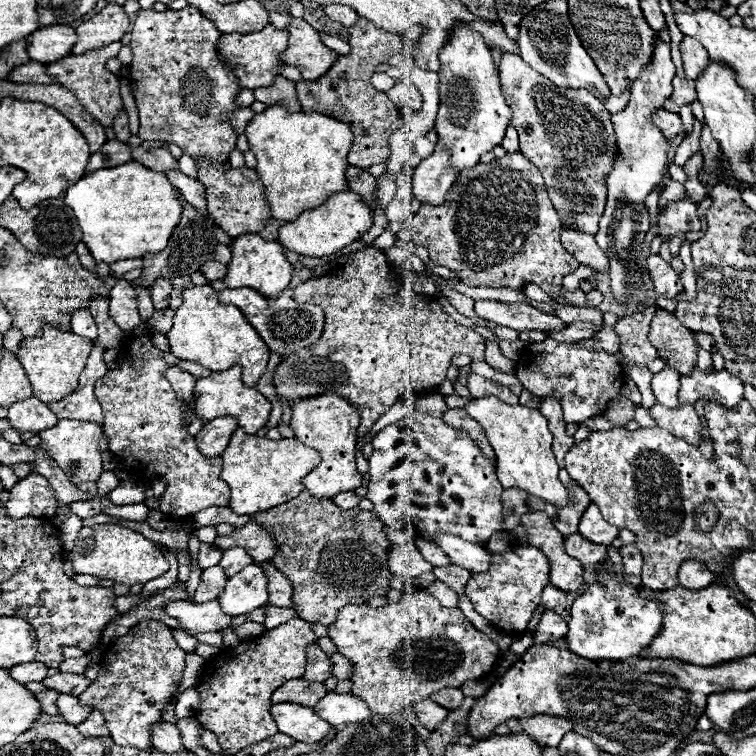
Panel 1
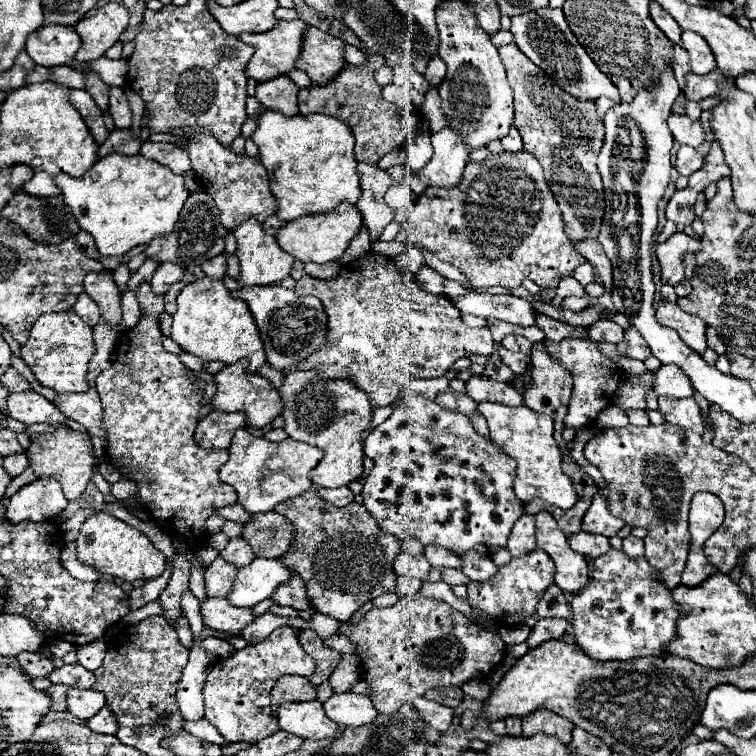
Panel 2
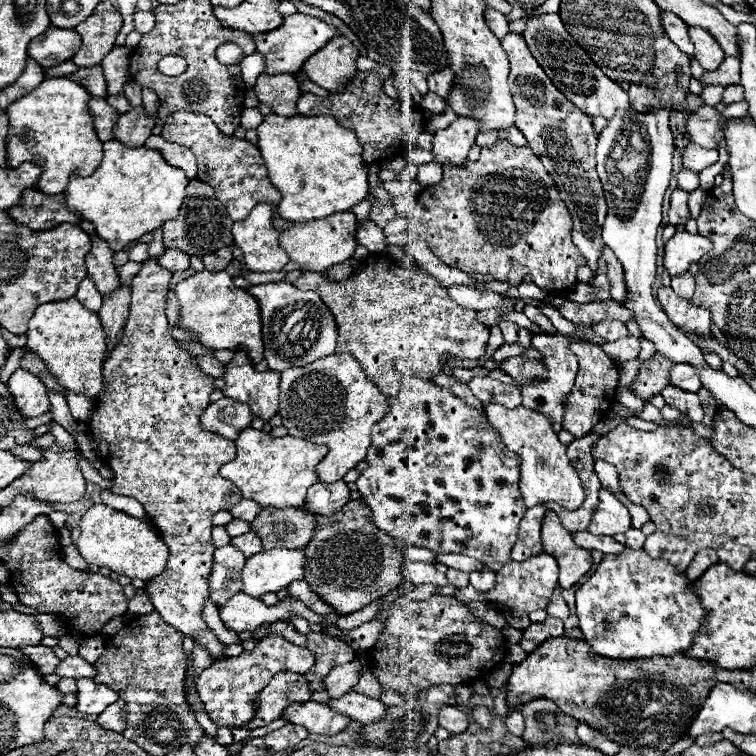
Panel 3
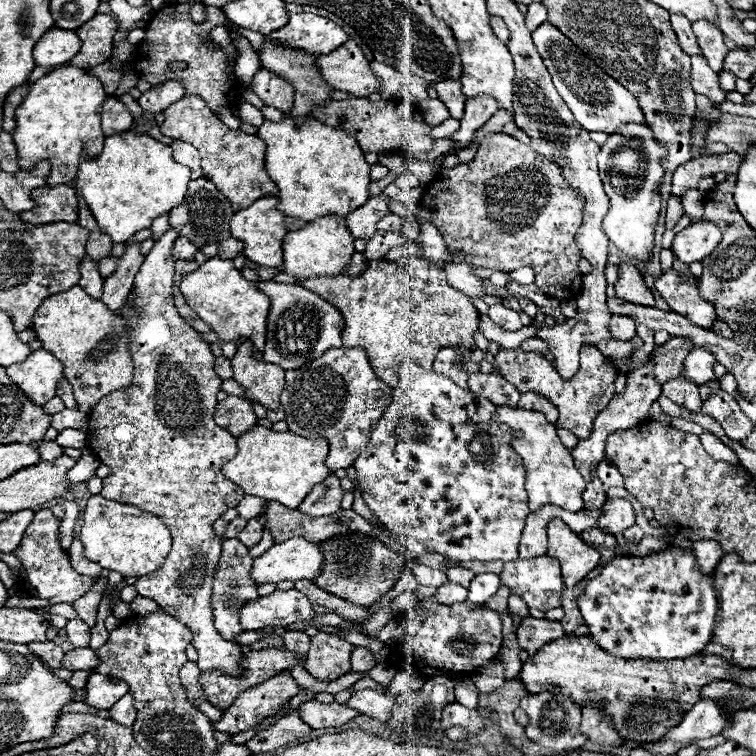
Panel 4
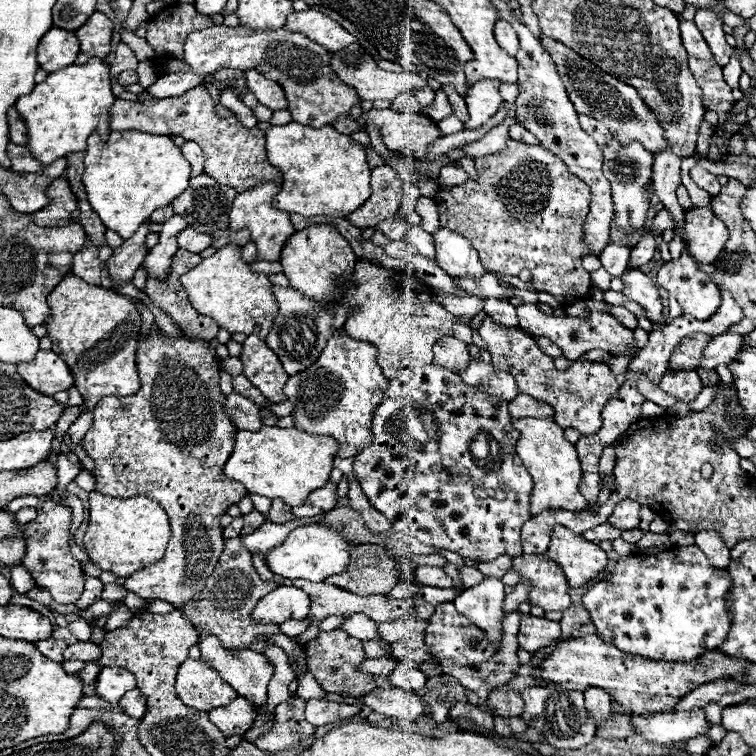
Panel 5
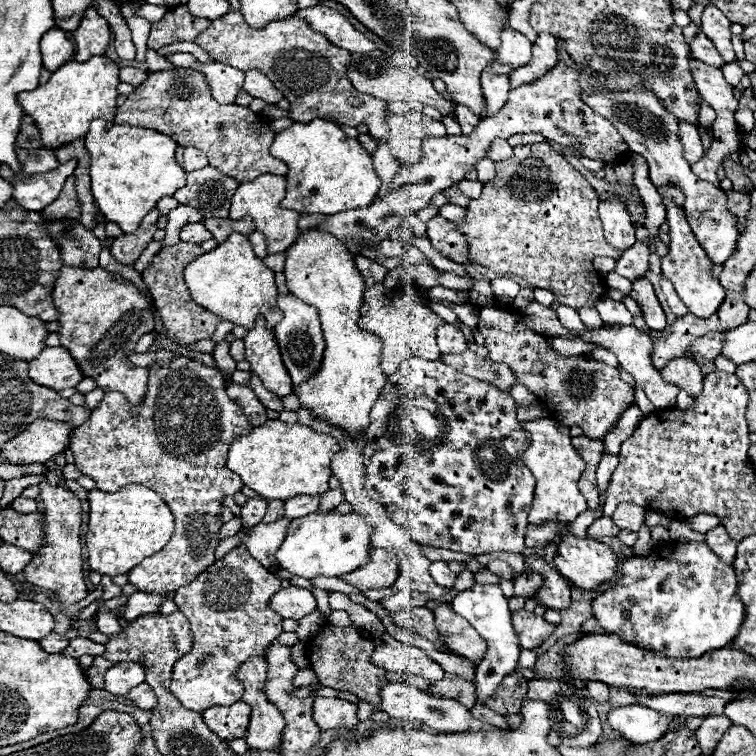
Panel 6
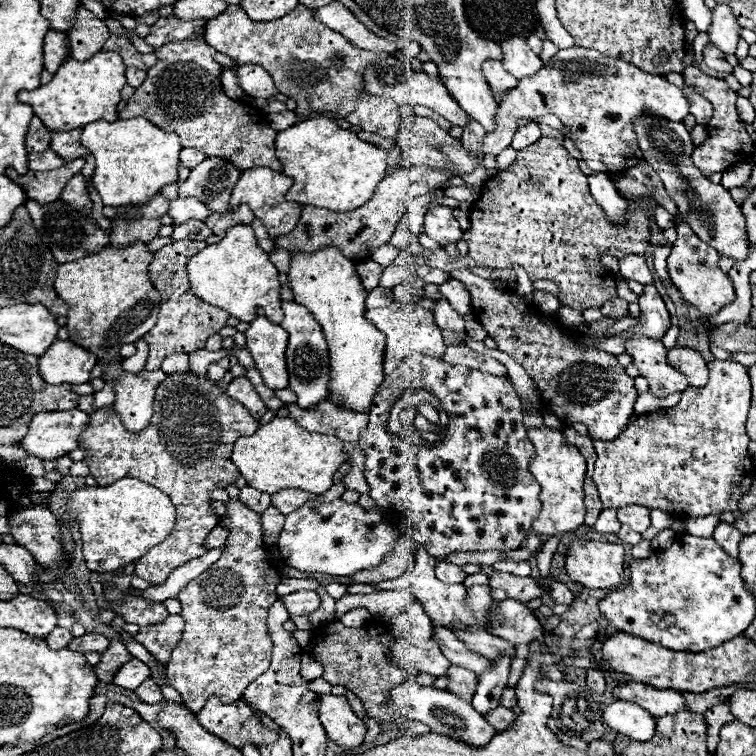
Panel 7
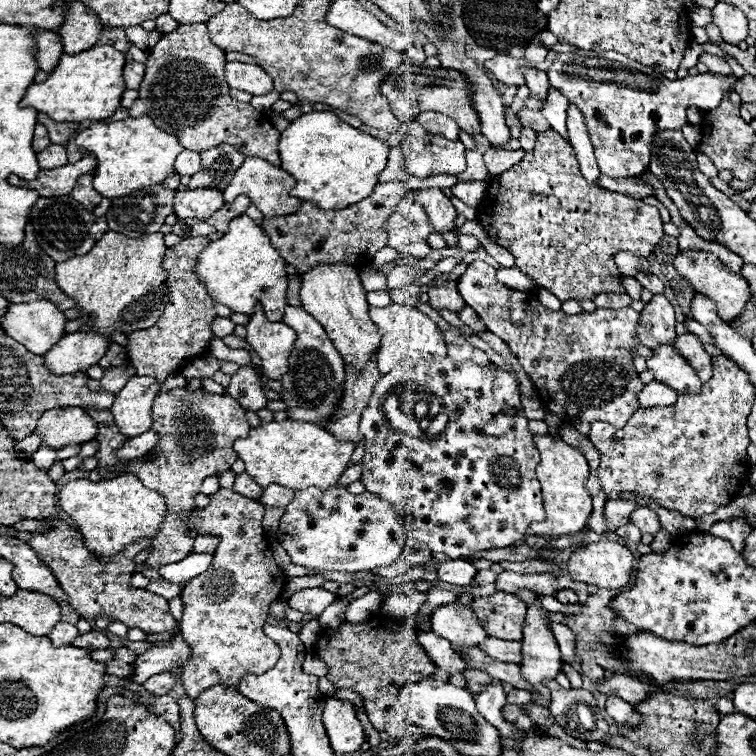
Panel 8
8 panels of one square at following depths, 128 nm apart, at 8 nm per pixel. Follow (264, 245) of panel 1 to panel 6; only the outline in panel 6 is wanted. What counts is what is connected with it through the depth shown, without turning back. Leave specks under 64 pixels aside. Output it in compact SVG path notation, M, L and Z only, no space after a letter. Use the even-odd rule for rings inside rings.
M262 174L256 180L244 182L236 188L234 196L232 196L232 208L230 208L230 218L232 220L240 220L242 216L250 216L256 222L256 230L264 232L266 242L268 242L268 254L276 254L276 252L284 252L286 248L290 248L294 244L294 240L300 236L298 230L298 218L300 212L296 210L288 210L282 208L280 202L284 200L286 194L286 178L284 176L276 176L276 174Z

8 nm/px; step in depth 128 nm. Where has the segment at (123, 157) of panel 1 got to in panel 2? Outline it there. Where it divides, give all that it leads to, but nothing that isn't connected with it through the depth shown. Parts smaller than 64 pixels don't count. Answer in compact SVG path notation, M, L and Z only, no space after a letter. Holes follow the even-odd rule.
M116 128L108 136L108 140L100 144L100 152L98 154L100 154L100 158L104 154L110 154L110 152L118 152L118 154L132 156L132 154L138 154L140 152L140 146L142 144L144 144L144 140L142 138L136 138L130 128L128 130L118 130Z

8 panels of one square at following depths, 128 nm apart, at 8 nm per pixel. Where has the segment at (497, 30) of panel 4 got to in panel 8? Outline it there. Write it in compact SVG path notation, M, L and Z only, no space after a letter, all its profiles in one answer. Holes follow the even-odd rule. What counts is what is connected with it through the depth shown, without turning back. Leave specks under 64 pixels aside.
M526 68L524 70L524 78L526 78L526 86L530 88L530 92L540 98L540 100L546 100L548 98L548 76L546 72L540 72L540 70L534 70L534 68Z

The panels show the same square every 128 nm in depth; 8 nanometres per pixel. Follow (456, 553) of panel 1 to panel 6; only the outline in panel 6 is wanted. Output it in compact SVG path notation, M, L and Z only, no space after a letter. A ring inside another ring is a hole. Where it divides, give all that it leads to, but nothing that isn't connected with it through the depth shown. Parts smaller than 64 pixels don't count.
M474 584L472 588L460 592L452 600L452 610L466 618L478 634L488 642L488 654L484 660L476 666L476 694L478 694L478 704L484 704L492 694L496 694L500 682L504 676L516 670L516 662L520 656L520 644L516 642L516 634L512 630L512 620L510 620L510 610L508 610L508 600L502 594L498 584Z

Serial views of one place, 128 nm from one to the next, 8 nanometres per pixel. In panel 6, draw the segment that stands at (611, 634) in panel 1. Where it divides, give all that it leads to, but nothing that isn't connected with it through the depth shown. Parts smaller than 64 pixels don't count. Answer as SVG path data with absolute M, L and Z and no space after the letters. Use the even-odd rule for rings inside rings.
M704 542L664 546L646 558L632 556L624 562L622 570L624 576L610 590L592 600L594 616L608 634L618 634L626 642L634 642L646 650L662 652L664 656L672 658L696 658L708 650L728 646L736 638L746 618L744 604L738 598L734 566L722 562Z

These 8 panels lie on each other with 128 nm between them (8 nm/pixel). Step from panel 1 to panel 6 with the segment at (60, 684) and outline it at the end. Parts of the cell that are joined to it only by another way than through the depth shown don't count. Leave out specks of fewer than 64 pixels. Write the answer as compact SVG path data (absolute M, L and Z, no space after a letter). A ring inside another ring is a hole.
M74 638L70 640L70 644L64 648L62 652L64 656L70 656L70 658L80 658L84 654L92 654L92 656L102 656L104 654L104 644L98 644L98 642L92 642L88 638Z

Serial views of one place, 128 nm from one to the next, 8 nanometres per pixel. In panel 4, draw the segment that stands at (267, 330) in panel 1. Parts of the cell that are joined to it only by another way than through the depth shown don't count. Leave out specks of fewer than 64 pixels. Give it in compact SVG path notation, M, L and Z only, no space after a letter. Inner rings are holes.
M270 280L260 282L258 286L272 302L268 314L266 348L262 352L266 362L278 364L284 370L294 370L322 356L326 350L342 346L344 318L330 302L324 302L324 298L298 284L278 284Z

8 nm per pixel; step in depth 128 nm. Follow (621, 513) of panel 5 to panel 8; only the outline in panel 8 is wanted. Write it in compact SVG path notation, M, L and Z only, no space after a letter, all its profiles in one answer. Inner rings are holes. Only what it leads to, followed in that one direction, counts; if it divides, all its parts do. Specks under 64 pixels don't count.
M638 506L638 508L630 514L630 522L636 524L642 532L652 534L652 536L662 530L658 514L656 514L652 508L646 508L646 506Z

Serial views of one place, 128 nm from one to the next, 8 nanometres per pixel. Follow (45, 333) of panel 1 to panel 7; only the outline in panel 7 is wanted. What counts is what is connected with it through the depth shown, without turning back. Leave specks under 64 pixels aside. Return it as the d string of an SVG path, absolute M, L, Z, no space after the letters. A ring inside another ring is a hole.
M132 242L126 248L104 246L100 252L58 266L54 288L68 302L70 338L88 348L98 360L110 360L122 344L132 344L154 328L160 308L160 292L148 278L148 264L154 254L144 242ZM108 362L104 366L102 378L114 382L114 410L128 432L140 432L150 424L154 394L166 376L161 369L130 374L120 370L120 362Z

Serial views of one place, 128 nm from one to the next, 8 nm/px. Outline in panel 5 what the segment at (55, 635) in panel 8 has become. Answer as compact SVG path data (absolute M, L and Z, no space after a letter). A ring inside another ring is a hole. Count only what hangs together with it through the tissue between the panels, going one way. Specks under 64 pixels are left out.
M48 638L46 642L34 642L36 648L46 656L46 658L52 658L54 662L62 662L62 652L64 648L68 646L64 640L56 640L56 638Z

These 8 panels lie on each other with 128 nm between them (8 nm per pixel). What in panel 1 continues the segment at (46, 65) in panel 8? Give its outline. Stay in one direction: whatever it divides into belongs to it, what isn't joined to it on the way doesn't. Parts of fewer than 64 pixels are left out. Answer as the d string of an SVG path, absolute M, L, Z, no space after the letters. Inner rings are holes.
M68 24L42 26L26 38L28 56L42 64L52 64L64 56L70 56L76 44L76 30Z

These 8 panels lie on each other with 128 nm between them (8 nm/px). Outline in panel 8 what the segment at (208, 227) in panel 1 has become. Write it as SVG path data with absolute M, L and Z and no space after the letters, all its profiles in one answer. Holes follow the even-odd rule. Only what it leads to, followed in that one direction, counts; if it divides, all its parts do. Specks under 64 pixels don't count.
M220 144L210 150L204 150L200 154L202 158L202 172L200 176L190 180L188 188L200 188L200 186L214 186L218 190L224 190L228 186L228 180L232 180L232 174L242 166L244 154L240 154L230 144Z

